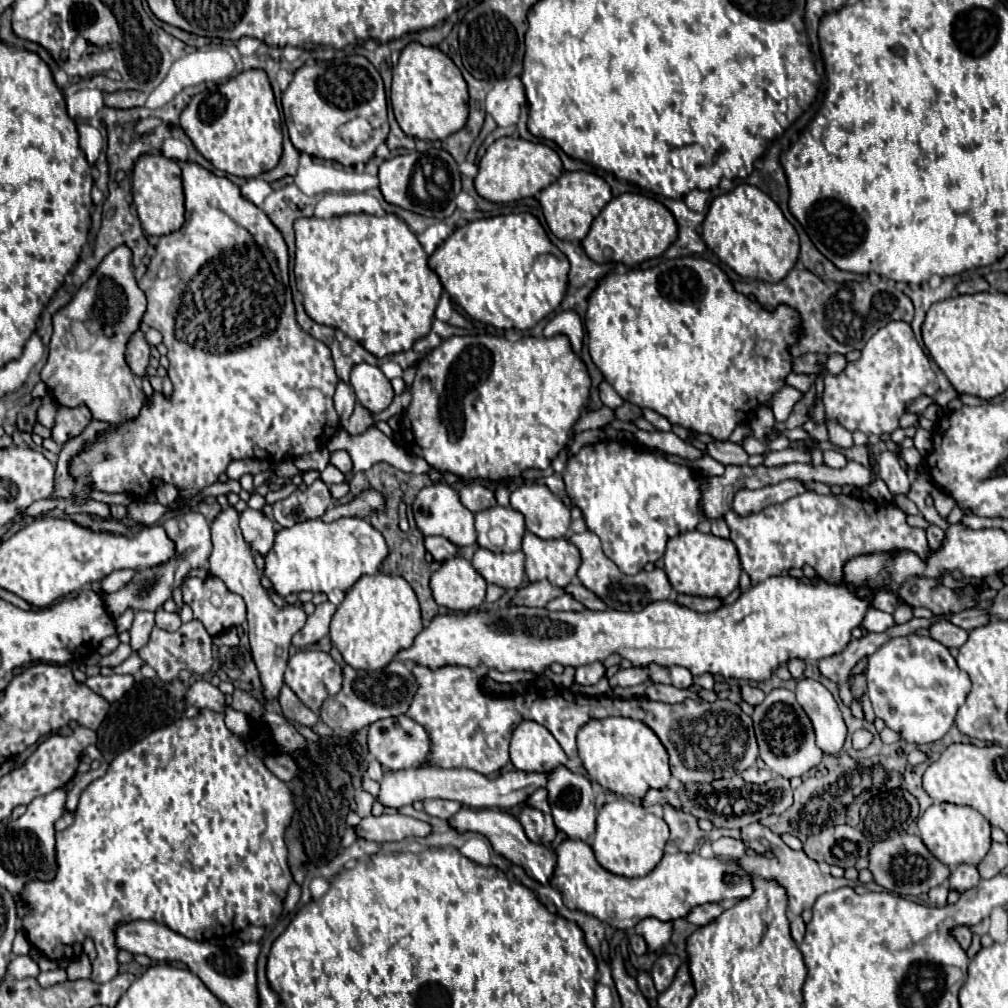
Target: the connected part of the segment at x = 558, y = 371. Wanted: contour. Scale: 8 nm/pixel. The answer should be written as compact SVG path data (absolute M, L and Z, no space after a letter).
M453 336L435 348L415 372L411 404L401 418L405 448L417 452L427 464L461 478L507 480L535 468L549 468L565 446L581 408L589 398L589 374L573 354L567 336L533 338L509 342L499 336Z

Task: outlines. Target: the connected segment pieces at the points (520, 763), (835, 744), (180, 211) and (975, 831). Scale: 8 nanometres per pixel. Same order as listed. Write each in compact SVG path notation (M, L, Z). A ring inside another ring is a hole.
M523 722L511 738L511 764L521 772L549 772L567 762L563 748L547 728L537 722Z
M803 678L797 682L795 694L797 702L813 722L817 746L823 754L839 754L847 738L847 726L831 692L819 682Z
M143 154L133 168L133 204L147 236L165 236L179 230L185 222L181 166L163 154Z
M947 802L933 804L917 820L917 828L929 852L933 852L933 856L937 856L947 866L979 864L991 848L991 824L981 812L977 812L971 806L957 806Z

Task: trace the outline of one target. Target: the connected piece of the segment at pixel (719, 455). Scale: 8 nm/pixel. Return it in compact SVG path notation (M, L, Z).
M711 442L707 444L707 454L725 466L745 466L749 460L749 454L743 450L743 446L733 442Z

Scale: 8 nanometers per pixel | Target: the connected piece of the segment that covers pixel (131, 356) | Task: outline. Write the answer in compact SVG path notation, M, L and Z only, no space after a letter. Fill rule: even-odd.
M139 330L137 334L133 334L133 338L129 340L127 364L129 364L131 372L133 372L137 378L145 378L145 376L147 376L147 366L149 366L149 344L145 342L141 330Z

